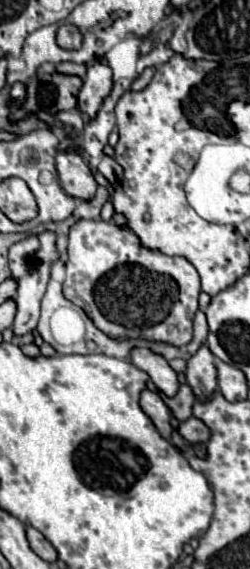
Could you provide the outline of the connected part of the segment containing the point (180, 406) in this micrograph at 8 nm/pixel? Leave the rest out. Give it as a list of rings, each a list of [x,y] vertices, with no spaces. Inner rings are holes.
[[[180,385],[176,397],[167,397],[162,392],[159,391],[160,397],[166,403],[166,407],[170,409],[172,417],[182,423],[186,419],[192,417],[192,407],[194,407],[194,395],[192,395],[192,389],[188,385]]]

